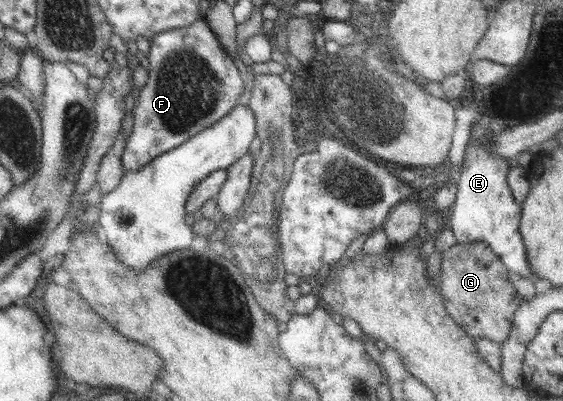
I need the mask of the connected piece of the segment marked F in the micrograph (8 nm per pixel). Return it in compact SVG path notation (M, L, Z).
M201 17L188 27L155 34L153 38L150 38L147 60L149 65L147 82L144 87L139 88L137 105L132 111L132 131L127 137L120 158L121 168L126 172L139 170L144 164L166 151L180 146L204 128L225 117L236 106L244 90L243 79L239 75L233 59L217 42L214 32Z

